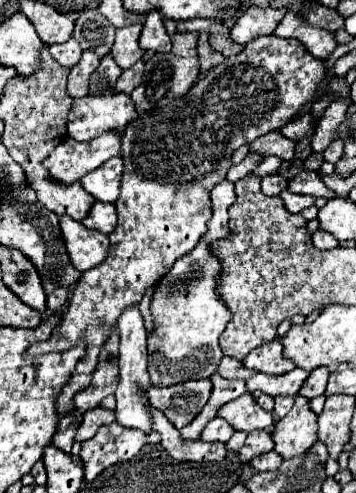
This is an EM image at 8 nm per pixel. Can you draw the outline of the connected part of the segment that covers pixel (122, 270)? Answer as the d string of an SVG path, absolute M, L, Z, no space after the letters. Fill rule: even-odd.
M265 35L247 43L241 53L225 57L225 61L215 65L205 77L199 77L187 95L173 99L173 103L169 103L165 109L139 113L139 119L127 125L127 131L123 131L121 135L121 159L125 163L123 179L121 179L121 195L115 201L119 221L115 231L109 233L107 259L81 275L79 283L73 289L69 309L61 319L61 323L53 329L53 335L49 337L49 341L33 343L27 349L27 355L37 357L51 351L71 349L79 341L87 343L85 359L75 367L71 381L63 387L59 395L57 409L61 415L73 411L75 405L81 411L95 409L103 397L105 399L101 407L115 409L115 395L111 393L115 391L119 381L119 369L115 365L119 355L119 331L115 329L115 333L109 337L107 335L109 327L117 323L117 317L127 305L139 303L145 289L157 283L167 273L167 269L173 267L173 263L181 255L187 255L197 245L197 241L207 233L207 221L211 219L209 195L211 195L211 189L225 179L231 167L231 153L237 147L251 143L273 129L283 127L307 101L313 101L317 85L323 79L325 79L325 65L319 59L315 59L305 49L303 43L299 43L297 39L279 39L275 35Z

